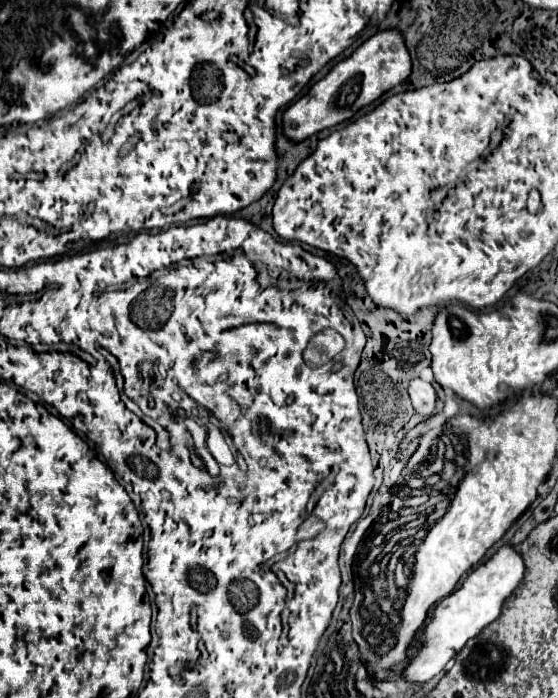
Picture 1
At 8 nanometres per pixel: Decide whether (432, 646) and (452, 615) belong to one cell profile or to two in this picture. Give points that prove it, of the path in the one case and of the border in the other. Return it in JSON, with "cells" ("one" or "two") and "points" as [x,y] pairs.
{"cells":"one","points":[[445,633]]}

